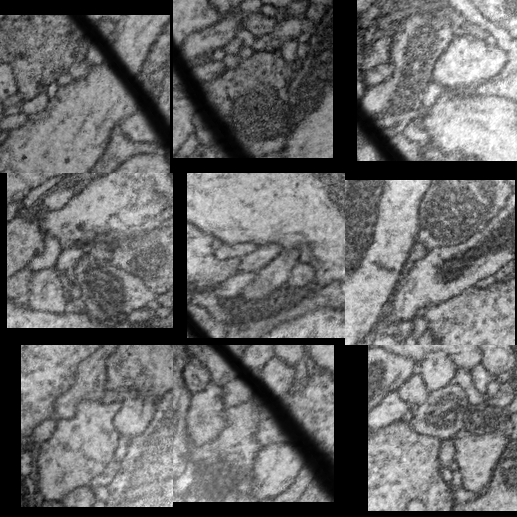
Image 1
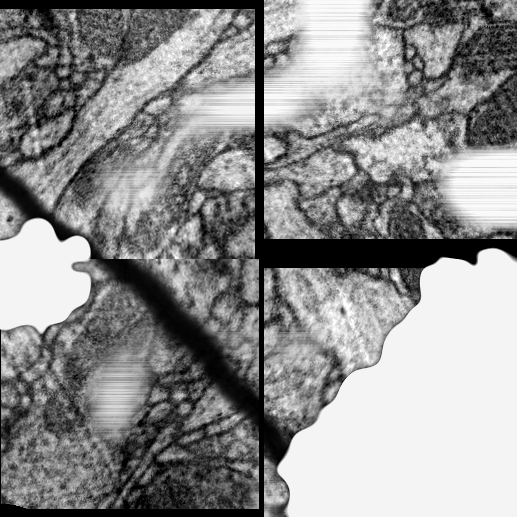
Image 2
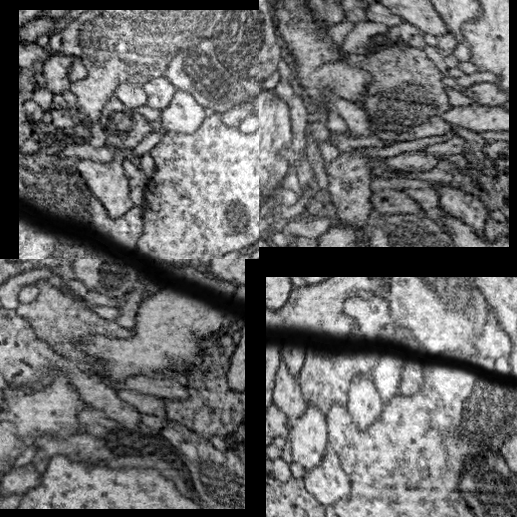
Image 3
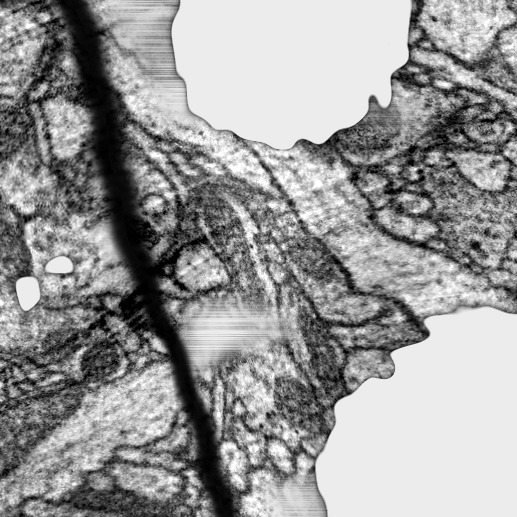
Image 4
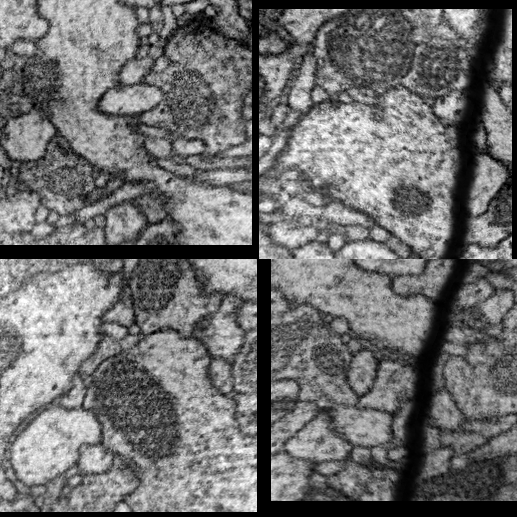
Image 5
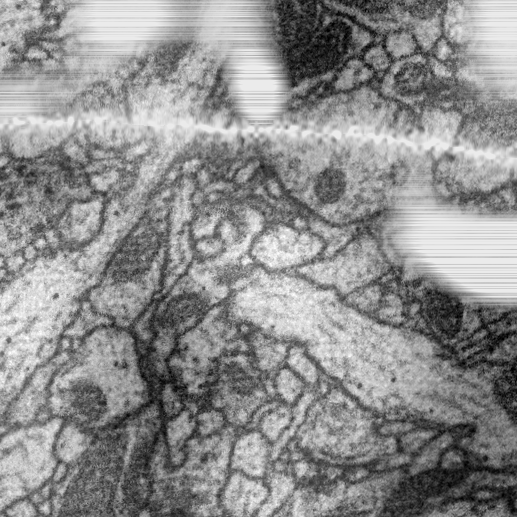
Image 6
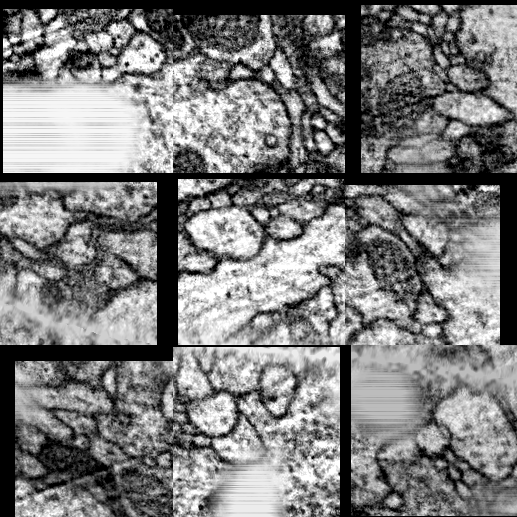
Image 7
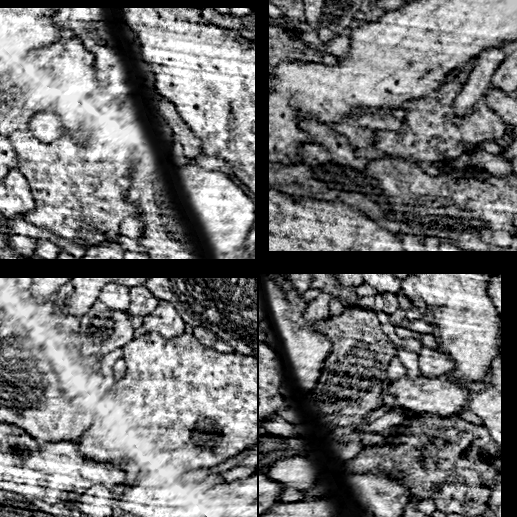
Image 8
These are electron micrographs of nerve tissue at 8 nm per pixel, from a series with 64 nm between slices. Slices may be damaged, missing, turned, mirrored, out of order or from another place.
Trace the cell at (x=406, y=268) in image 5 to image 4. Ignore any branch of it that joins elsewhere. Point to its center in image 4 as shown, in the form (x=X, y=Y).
(x=198, y=268)

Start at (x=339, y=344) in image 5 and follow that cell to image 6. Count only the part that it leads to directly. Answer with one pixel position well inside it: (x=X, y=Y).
(x=237, y=390)

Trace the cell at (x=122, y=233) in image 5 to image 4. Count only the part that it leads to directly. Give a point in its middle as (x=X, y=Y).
(x=413, y=228)

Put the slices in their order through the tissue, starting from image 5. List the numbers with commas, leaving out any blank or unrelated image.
5, 7, 3, 8, 6, 1, 2, 4

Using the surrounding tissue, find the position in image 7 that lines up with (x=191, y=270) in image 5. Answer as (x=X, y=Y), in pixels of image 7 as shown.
(x=362, y=264)

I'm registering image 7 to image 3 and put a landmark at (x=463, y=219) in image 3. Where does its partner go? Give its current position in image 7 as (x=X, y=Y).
(x=423, y=236)

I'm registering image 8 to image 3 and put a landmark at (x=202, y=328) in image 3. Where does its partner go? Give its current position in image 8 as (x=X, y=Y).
(x=419, y=61)

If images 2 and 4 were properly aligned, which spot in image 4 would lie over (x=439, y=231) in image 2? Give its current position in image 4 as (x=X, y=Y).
(x=63, y=353)

